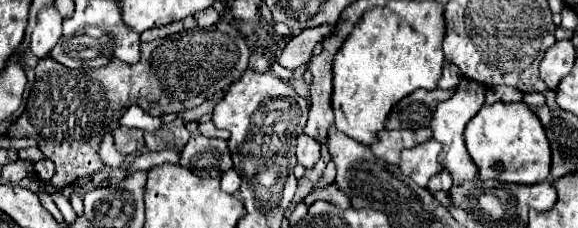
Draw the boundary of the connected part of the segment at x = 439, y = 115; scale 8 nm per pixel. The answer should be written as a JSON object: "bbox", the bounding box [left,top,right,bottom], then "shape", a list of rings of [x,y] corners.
{"bbox":[430,77,486,185],"shape":[[[462,77],[460,83],[458,83],[458,91],[448,101],[438,103],[436,113],[432,117],[432,123],[430,123],[430,127],[434,131],[434,139],[442,143],[442,153],[440,153],[438,161],[452,175],[454,185],[462,185],[466,181],[478,179],[478,171],[476,171],[476,167],[474,167],[474,163],[472,163],[472,159],[470,159],[470,155],[466,151],[466,145],[464,145],[464,127],[482,109],[484,93],[486,93],[484,85]]]}

